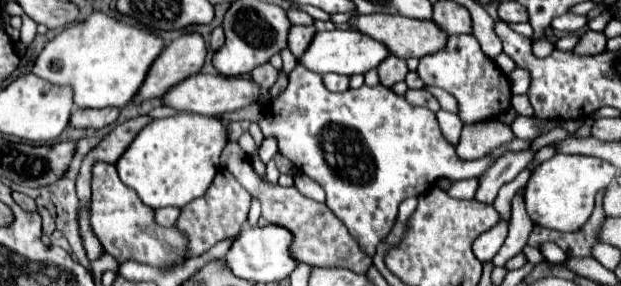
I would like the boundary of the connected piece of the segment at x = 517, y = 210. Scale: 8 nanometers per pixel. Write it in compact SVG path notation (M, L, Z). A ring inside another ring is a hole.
M519 189L511 201L511 223L509 223L508 235L499 253L493 257L493 265L505 265L511 257L521 253L523 247L527 245L533 227L535 225L525 211L523 189Z

